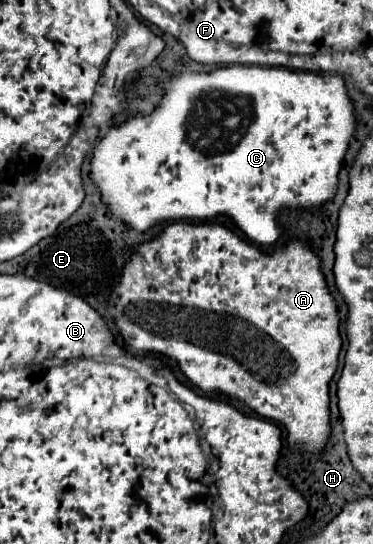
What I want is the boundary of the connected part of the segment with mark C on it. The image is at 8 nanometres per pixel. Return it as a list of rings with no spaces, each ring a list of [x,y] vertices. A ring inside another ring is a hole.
[[[227,66],[227,68],[217,68],[213,72],[185,72],[169,82],[165,82],[165,96],[161,104],[147,116],[131,118],[119,128],[109,128],[105,138],[95,146],[93,150],[93,160],[91,160],[91,178],[101,190],[103,198],[109,204],[111,214],[117,214],[123,222],[127,222],[135,230],[147,230],[161,220],[167,218],[193,218],[193,220],[209,220],[219,214],[233,218],[233,222],[247,234],[247,238],[255,244],[271,246],[279,238],[281,230],[277,224],[277,212],[281,206],[289,208],[313,208],[323,204],[335,194],[337,188],[337,172],[339,164],[343,162],[343,156],[347,152],[349,140],[355,130],[355,112],[353,104],[347,96],[347,88],[343,78],[331,76],[331,74],[313,74],[313,72],[297,72],[297,70],[287,70],[287,68],[259,68],[259,66]]]

